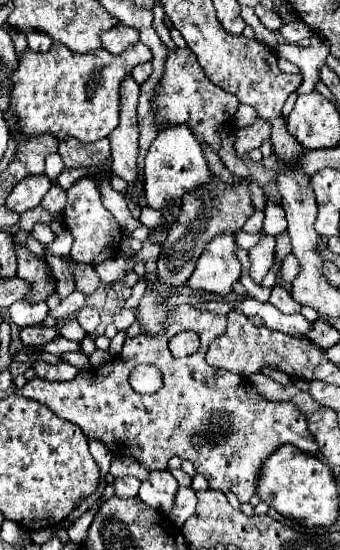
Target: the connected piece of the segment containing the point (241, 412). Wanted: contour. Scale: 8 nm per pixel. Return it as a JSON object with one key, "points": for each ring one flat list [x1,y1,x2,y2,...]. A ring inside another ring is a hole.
{"points":[[179,304,171,316,167,316,167,324,163,326,163,332,157,332,155,336,135,336,127,338,123,352,109,360,107,364,99,368,87,368,81,370,71,382,47,382,41,378,29,380,23,388,17,388,17,394,25,398,33,398,41,404,45,404,51,412,55,412,61,420,77,424,87,438,103,442,115,456,129,456,135,458,141,466,151,470,165,470,169,456,179,456,181,460,189,460,199,474,203,474,211,486,211,490,219,492,233,492,241,504,249,502,251,496,257,490,257,478,263,462,283,444,293,444,303,452,317,454,317,444,307,430,305,416,297,410,291,402,271,402,263,396,259,396,253,388,247,386,246,380,227,372,213,368,205,362,207,346,215,340,215,336,221,336,225,330,227,318,213,314,213,312,199,312,193,306],[181,330,193,330,201,336,201,348,185,358,173,358,167,344,169,338,175,336],[137,364,153,364,159,366,163,372,163,386,151,396,137,394,127,378,131,370]]}

